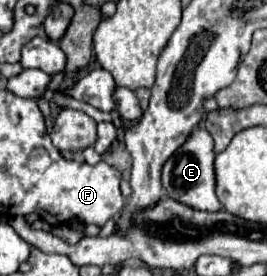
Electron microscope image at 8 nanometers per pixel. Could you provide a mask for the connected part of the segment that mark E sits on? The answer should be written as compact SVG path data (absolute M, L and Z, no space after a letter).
M196 129L190 139L166 161L162 169L162 185L170 199L178 199L178 203L186 203L198 211L220 211L222 205L216 195L216 175L214 175L214 143L206 129Z

